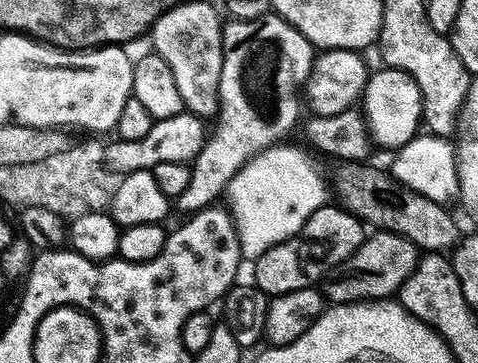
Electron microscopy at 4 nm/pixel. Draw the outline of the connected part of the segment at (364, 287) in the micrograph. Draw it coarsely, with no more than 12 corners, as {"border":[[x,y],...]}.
{"border":[[374,230],[320,282],[330,304],[386,300],[420,251]]}

